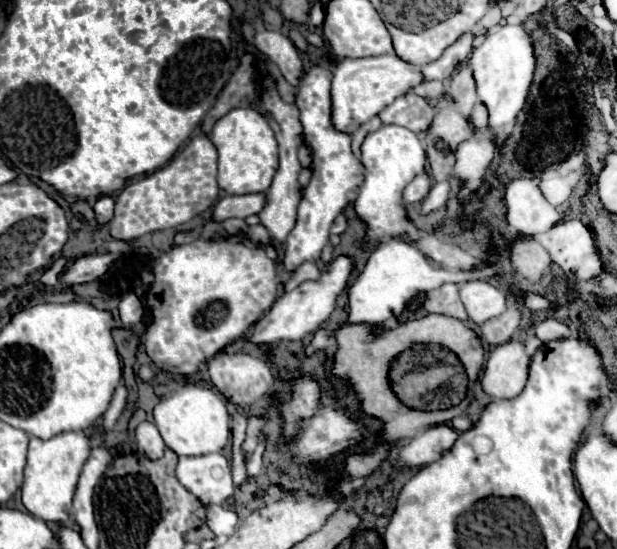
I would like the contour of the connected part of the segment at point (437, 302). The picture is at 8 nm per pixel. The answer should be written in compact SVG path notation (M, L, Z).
M445 283L433 291L429 291L425 295L425 303L423 303L427 313L441 313L441 315L449 315L455 319L467 319L467 315L463 313L463 305L459 301L459 285L455 283Z

